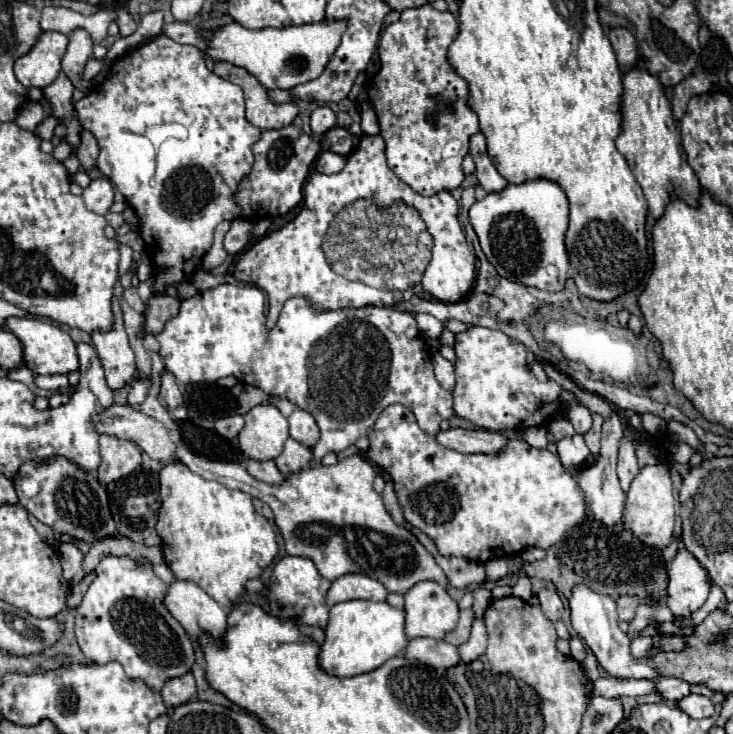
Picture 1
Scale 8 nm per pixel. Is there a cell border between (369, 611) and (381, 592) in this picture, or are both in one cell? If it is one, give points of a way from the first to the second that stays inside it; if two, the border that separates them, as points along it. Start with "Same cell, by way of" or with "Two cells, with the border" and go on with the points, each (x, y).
Two cells, with the border (330, 608), (333, 605), (336, 605), (337, 603), (342, 603), (343, 601), (350, 600), (369, 600), (376, 602), (386, 602)

